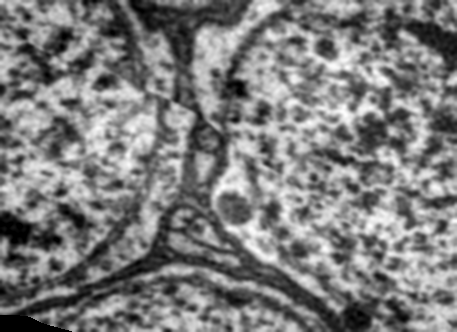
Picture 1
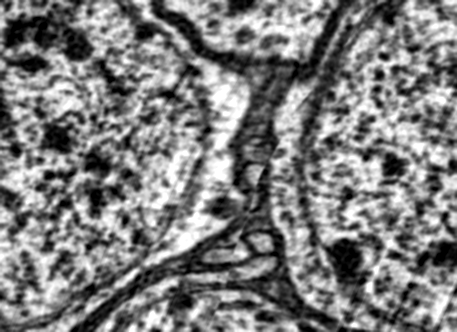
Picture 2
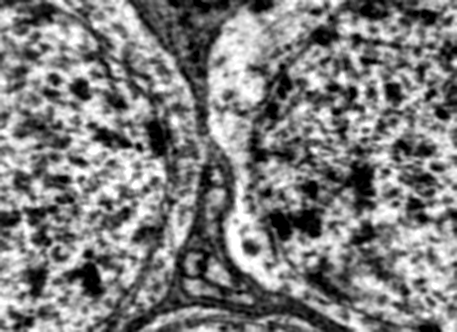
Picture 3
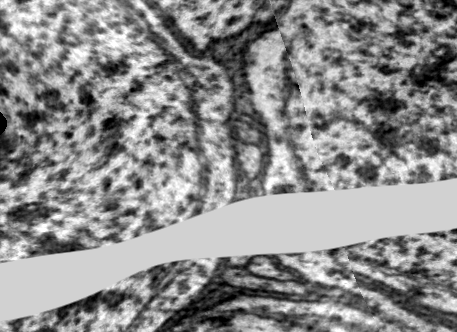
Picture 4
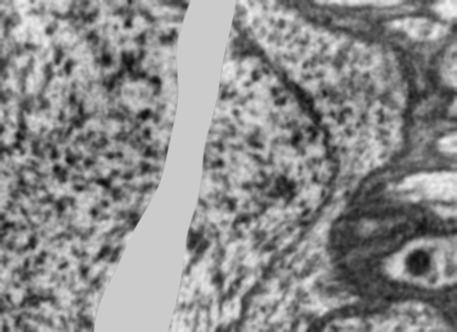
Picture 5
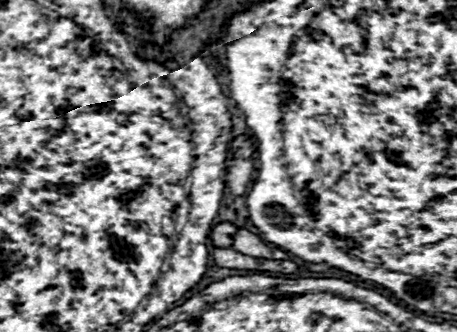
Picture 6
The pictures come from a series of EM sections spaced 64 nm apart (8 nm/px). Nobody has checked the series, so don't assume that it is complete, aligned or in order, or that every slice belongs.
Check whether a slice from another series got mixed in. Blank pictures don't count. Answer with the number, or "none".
5

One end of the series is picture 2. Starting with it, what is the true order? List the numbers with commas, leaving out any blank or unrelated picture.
2, 4, 1, 6, 3

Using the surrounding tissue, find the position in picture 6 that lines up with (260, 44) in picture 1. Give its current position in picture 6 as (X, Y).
(301, 55)

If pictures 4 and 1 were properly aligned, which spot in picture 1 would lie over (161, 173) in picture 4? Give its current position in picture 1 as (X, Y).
(106, 168)

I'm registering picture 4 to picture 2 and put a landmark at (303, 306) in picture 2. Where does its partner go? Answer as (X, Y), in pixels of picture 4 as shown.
(188, 311)

